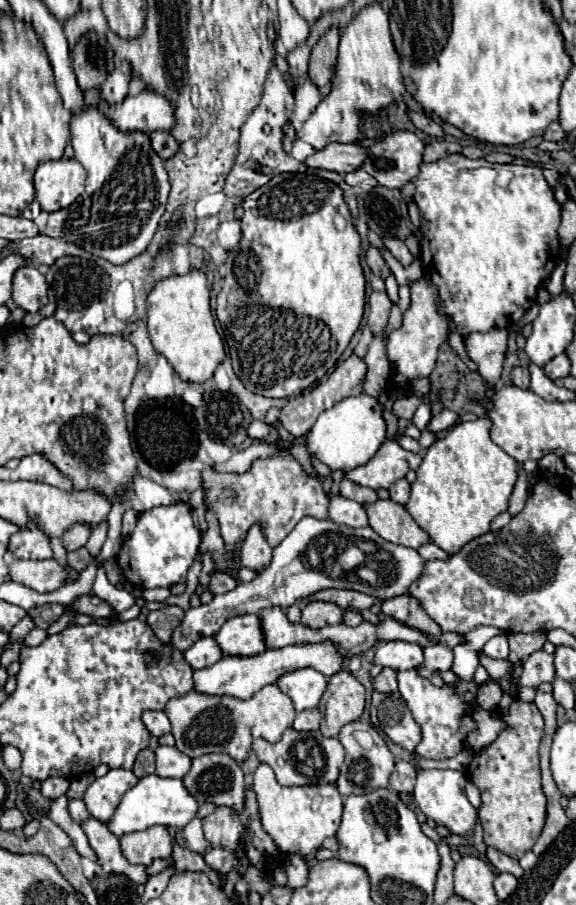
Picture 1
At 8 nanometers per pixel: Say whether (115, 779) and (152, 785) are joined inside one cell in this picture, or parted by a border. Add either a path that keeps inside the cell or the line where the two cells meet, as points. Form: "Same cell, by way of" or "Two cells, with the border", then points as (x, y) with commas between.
Two cells, with the border (106, 823), (112, 819), (114, 810), (124, 797), (124, 794), (130, 788), (133, 788), (139, 779)

